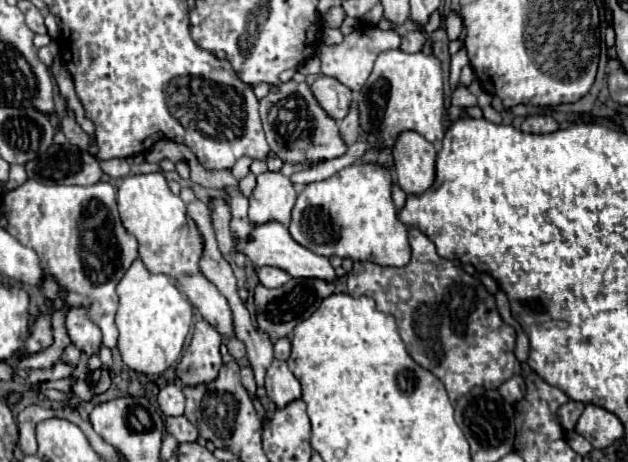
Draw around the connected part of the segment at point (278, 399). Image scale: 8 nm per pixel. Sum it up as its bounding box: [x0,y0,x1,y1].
[265,359,301,409]

